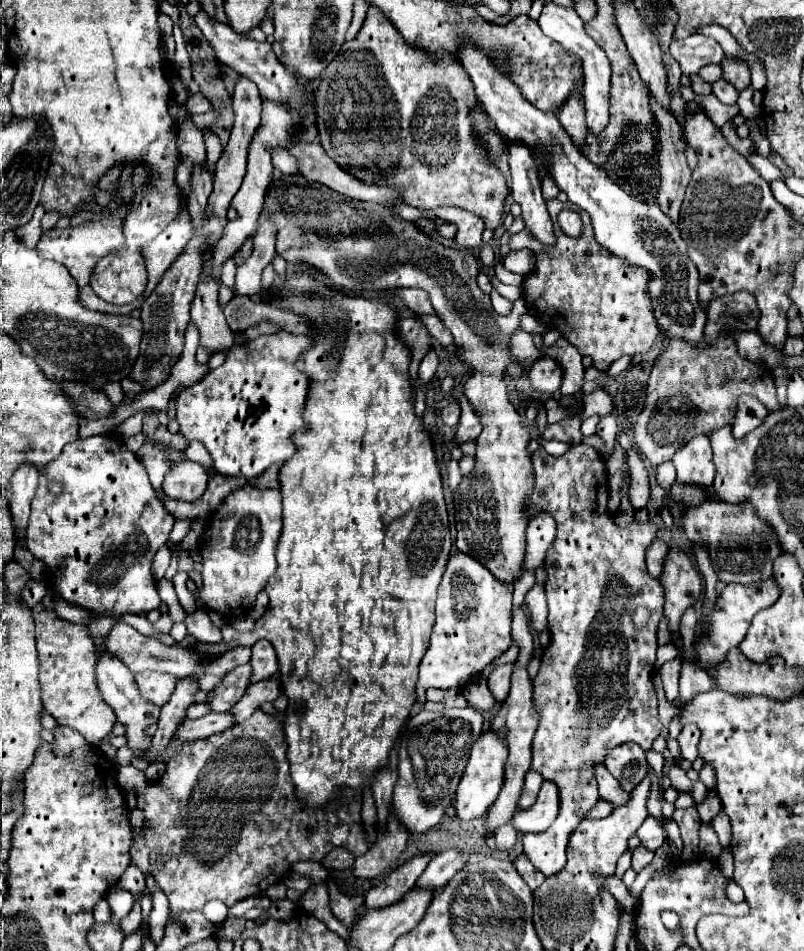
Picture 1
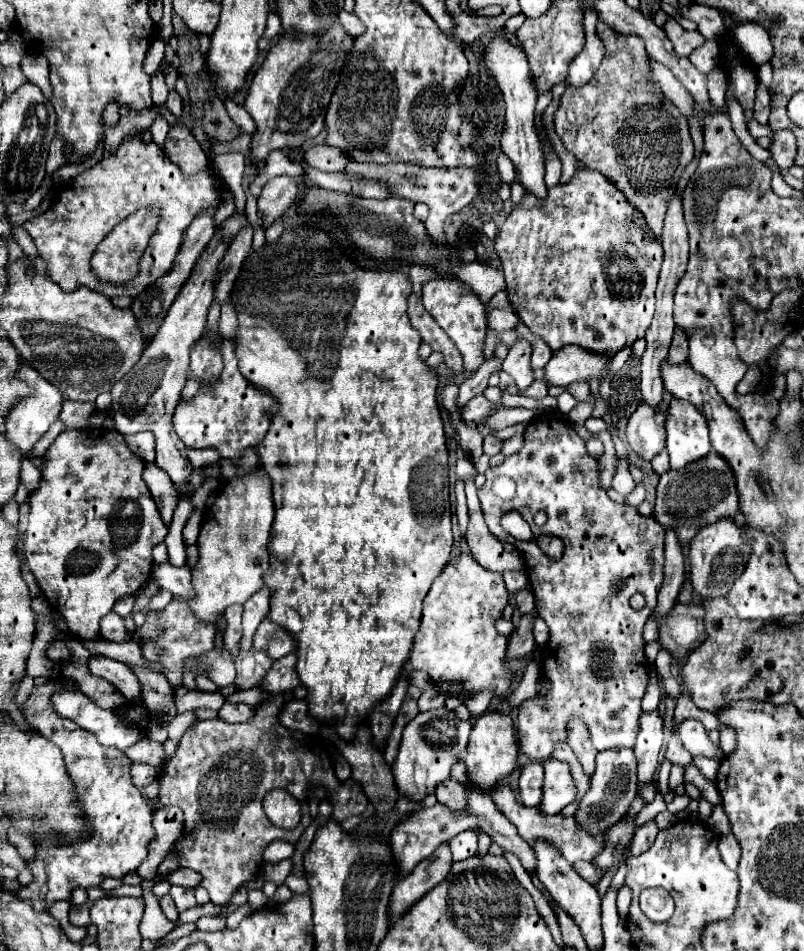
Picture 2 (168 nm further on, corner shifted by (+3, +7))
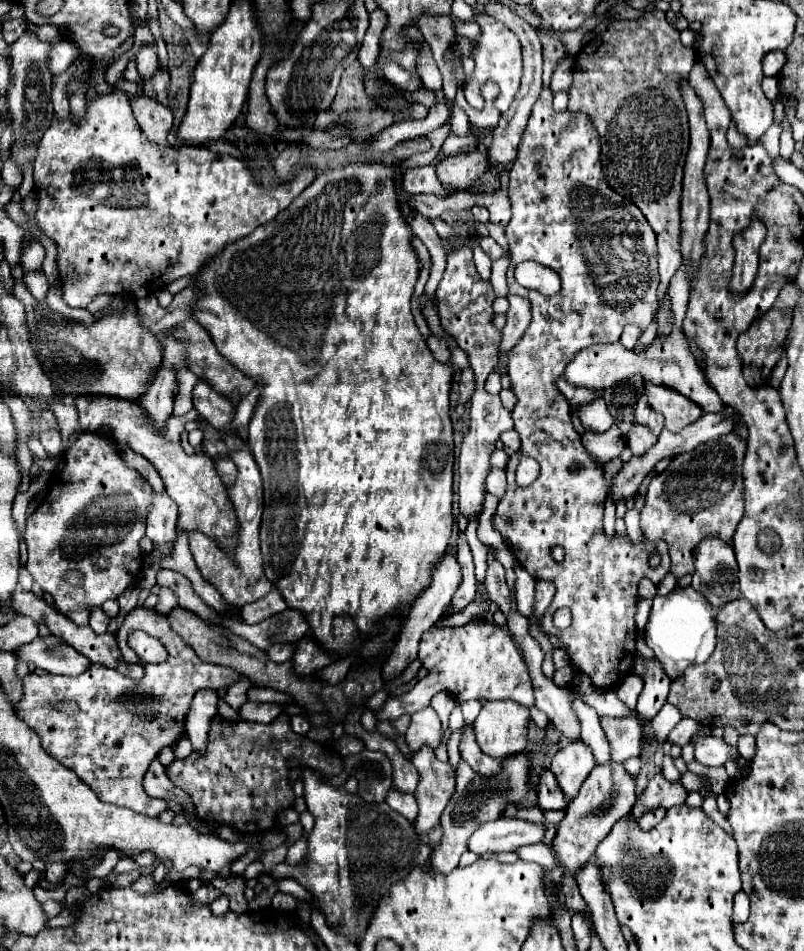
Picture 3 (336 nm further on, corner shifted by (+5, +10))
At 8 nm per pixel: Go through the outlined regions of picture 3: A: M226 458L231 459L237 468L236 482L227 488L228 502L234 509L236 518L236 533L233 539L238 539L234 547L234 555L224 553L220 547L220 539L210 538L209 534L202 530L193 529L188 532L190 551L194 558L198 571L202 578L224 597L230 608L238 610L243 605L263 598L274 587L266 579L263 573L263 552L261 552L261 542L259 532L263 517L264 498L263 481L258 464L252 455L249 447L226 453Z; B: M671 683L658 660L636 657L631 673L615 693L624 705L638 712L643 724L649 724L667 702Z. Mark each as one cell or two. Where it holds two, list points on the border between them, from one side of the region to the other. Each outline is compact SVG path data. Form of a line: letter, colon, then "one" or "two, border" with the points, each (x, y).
A: one
B: two, border (631, 672), (643, 683), (634, 709)

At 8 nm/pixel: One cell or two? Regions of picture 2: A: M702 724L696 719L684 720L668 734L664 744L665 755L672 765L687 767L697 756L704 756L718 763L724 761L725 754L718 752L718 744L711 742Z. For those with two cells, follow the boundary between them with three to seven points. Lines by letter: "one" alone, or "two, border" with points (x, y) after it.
A: two, border (672, 731), (682, 746), (693, 757)

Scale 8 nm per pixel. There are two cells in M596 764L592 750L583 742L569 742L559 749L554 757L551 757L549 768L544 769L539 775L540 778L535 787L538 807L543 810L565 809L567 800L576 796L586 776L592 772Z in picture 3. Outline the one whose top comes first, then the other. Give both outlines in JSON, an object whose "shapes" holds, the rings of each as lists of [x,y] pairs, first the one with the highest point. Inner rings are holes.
{"shapes":[[[[569,742],[551,757],[549,768],[562,790],[563,797],[571,800],[596,764],[588,745],[583,742]]],[[[550,768],[544,769],[539,777],[535,787],[538,807],[543,810],[565,809],[567,800],[563,797],[562,790]]]]}

